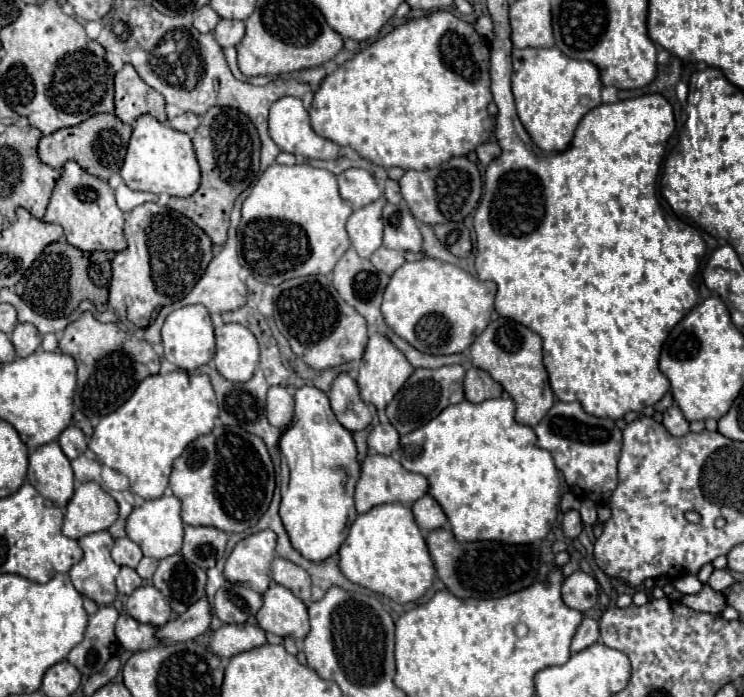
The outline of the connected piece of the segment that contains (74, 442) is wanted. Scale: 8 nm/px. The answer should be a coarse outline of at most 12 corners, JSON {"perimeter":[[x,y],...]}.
{"perimeter":[[69,425],[59,445],[69,459],[85,453],[87,441],[79,427]]}

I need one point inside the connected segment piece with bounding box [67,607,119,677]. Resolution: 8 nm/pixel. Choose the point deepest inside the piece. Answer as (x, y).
(99, 645)

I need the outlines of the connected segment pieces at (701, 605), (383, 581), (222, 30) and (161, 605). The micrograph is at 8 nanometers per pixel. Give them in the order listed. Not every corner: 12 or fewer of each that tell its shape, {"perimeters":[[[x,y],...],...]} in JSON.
{"perimeters":[[[705,585],[679,601],[695,611],[719,613],[725,595]],[[403,503],[359,515],[339,549],[343,575],[395,603],[435,567]],[[221,19],[213,35],[221,47],[245,37],[245,23]],[[153,585],[129,595],[127,613],[161,627],[171,605]]]}

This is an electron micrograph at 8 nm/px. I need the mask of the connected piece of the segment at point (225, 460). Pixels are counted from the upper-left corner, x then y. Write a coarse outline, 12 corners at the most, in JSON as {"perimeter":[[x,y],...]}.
{"perimeter":[[217,425],[173,463],[187,525],[241,533],[267,511],[263,439]]}

